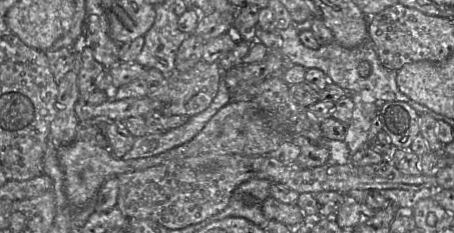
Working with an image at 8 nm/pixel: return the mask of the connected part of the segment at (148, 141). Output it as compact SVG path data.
M221 70L217 95L207 109L189 117L188 121L178 128L167 130L163 134L148 134L136 138L132 149L122 159L134 160L157 156L194 138L221 108L231 102L231 94L224 81L225 73L226 71Z

